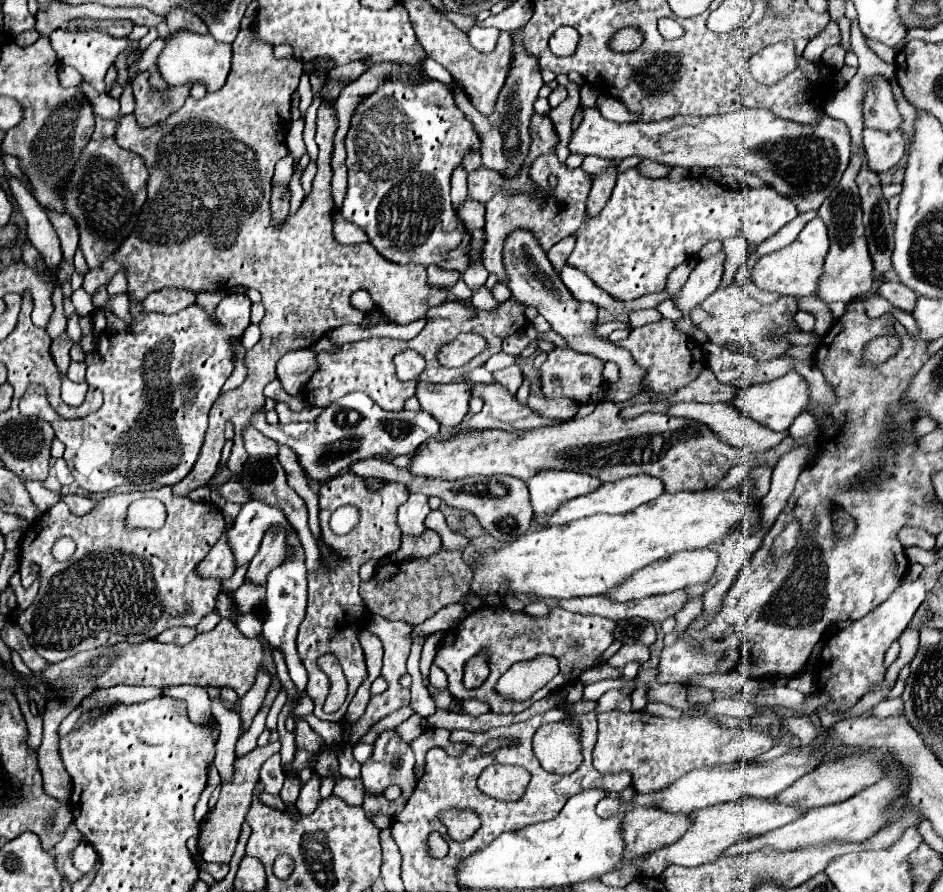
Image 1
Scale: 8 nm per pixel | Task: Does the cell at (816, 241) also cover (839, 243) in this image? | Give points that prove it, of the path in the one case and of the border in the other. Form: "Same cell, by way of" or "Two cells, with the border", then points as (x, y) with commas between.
Two cells, with the border (816, 296), (820, 280), (823, 278), (823, 275), (825, 275), (825, 259), (830, 249), (826, 225), (824, 224), (824, 221), (817, 215)

